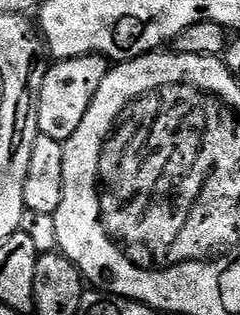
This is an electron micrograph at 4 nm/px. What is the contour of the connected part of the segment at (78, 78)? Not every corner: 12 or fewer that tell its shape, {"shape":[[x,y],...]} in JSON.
{"shape":[[103,55],[50,64],[37,92],[39,134],[64,144],[109,73]]}

